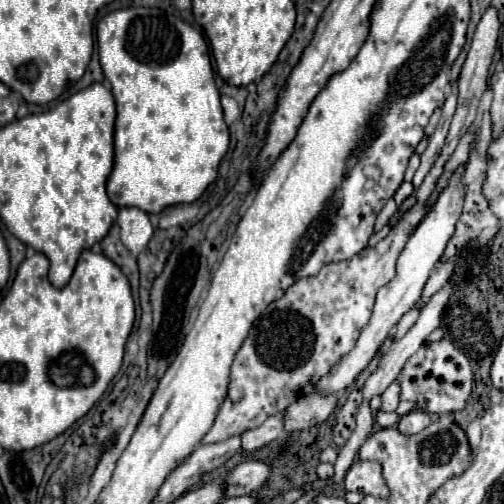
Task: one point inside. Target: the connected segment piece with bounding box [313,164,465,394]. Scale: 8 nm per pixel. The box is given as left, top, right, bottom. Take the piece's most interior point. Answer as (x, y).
(426, 245)

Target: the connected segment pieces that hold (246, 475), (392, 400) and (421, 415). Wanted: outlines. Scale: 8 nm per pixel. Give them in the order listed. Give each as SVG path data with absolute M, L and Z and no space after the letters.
M249 460L249 462L239 464L225 478L227 498L249 496L251 492L259 492L269 482L271 472L273 472L273 466L259 460Z
M397 380L393 381L381 395L382 407L385 412L396 411L400 402L400 385Z
M415 408L415 410L411 410L409 414L401 416L397 428L399 428L399 432L403 432L403 434L417 434L417 432L421 432L423 428L427 428L429 422L431 422L431 416L429 416L427 412L421 412L419 408Z

